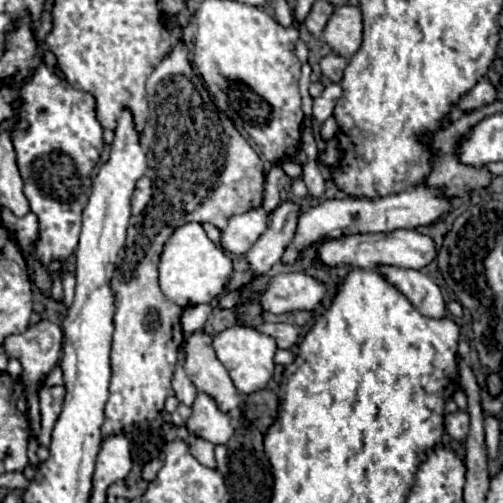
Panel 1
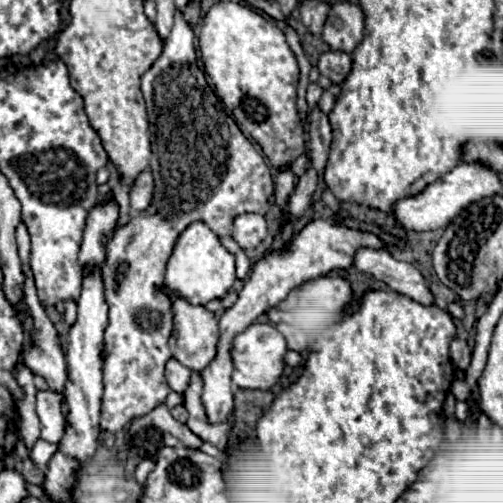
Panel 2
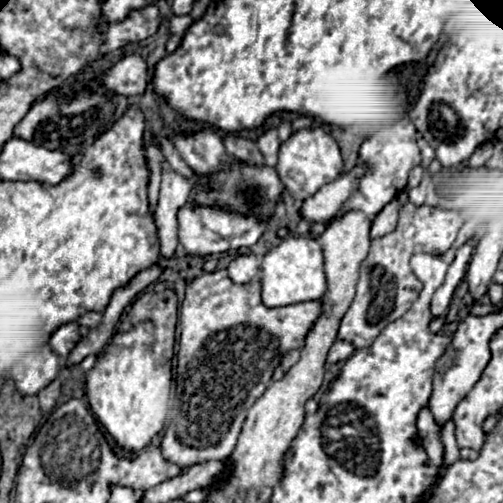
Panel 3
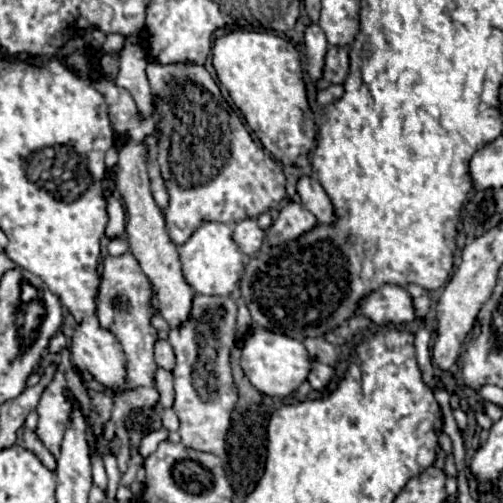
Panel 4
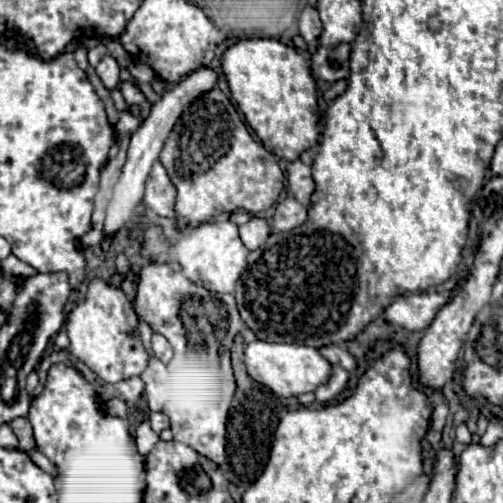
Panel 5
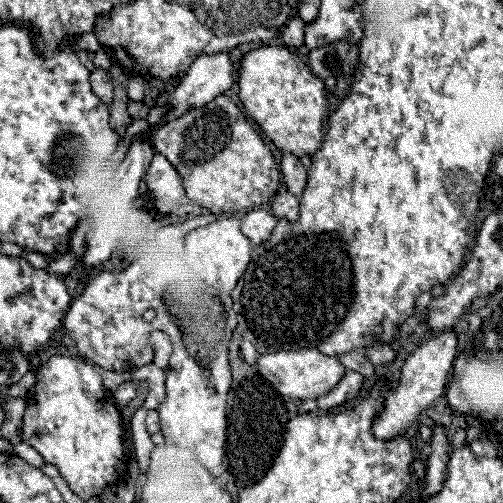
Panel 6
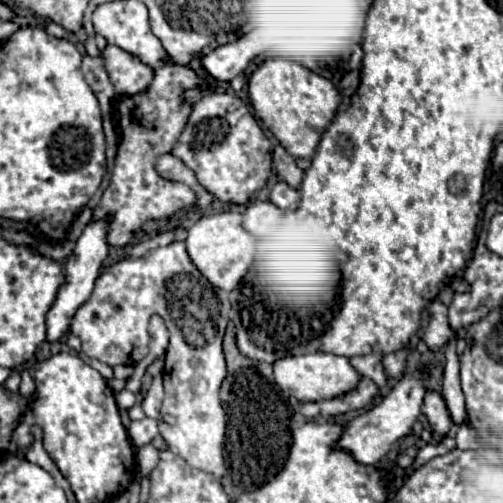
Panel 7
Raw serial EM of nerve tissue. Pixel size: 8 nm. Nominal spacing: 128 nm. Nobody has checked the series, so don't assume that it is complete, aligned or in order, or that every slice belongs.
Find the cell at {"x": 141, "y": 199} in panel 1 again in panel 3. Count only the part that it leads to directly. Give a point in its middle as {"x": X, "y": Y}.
{"x": 289, "y": 358}

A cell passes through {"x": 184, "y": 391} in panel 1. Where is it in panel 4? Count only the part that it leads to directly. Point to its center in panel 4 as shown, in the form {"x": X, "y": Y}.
{"x": 164, "y": 353}

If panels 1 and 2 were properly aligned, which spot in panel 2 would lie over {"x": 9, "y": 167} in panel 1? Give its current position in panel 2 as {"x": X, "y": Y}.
{"x": 9, "y": 167}

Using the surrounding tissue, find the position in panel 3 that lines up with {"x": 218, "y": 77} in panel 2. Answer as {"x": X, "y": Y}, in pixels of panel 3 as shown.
{"x": 164, "y": 406}

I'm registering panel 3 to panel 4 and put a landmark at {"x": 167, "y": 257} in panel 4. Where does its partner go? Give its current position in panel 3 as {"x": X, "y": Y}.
{"x": 319, "y": 302}

